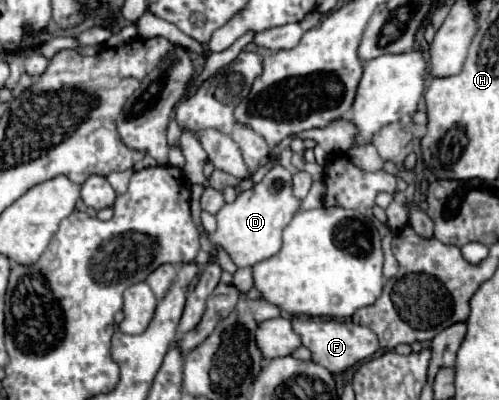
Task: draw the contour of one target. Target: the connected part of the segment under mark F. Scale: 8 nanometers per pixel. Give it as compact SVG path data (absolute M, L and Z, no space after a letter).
M292 319L296 333L302 339L302 345L312 351L312 361L324 365L332 373L342 373L350 365L358 363L360 359L372 357L378 351L378 337L362 325L354 325L352 321L336 321L336 319Z

